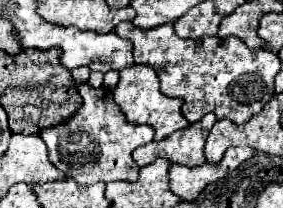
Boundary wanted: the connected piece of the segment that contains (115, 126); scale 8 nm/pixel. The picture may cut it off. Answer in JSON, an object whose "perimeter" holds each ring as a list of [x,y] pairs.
{"perimeter":[[[87,83],[77,87],[79,95],[83,97],[83,105],[81,109],[77,109],[71,117],[67,117],[67,121],[63,121],[63,125],[55,125],[51,129],[43,129],[43,133],[39,133],[39,137],[45,141],[47,149],[49,149],[49,159],[51,163],[63,171],[67,177],[73,177],[79,185],[93,185],[93,183],[109,183],[109,181],[137,181],[139,177],[139,165],[131,159],[133,149],[137,149],[139,145],[147,145],[153,141],[153,129],[149,125],[131,125],[123,111],[119,109],[119,105],[113,101],[113,93],[107,87],[89,87]]]}

